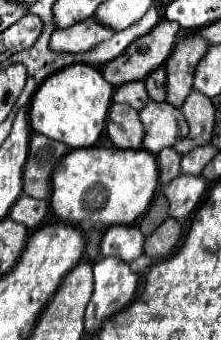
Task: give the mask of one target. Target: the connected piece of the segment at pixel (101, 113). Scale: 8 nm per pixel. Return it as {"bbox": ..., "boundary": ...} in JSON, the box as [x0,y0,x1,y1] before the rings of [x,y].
{"bbox":[31,64,113,148],"boundary":[[[71,64],[51,74],[31,98],[31,128],[53,140],[65,142],[71,148],[89,148],[105,128],[111,96],[113,86],[103,78],[99,68],[89,64]]]}

